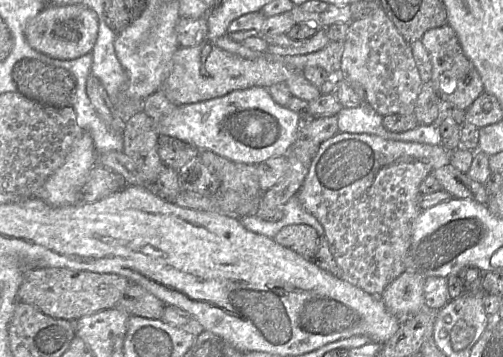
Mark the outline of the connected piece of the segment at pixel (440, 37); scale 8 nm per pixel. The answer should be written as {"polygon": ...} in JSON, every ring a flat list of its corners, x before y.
{"polygon":[[447,24,443,27,428,30,421,41,431,60,432,76,430,83,435,92,439,98,466,111,484,92,484,87,477,69,464,54,456,32]]}

